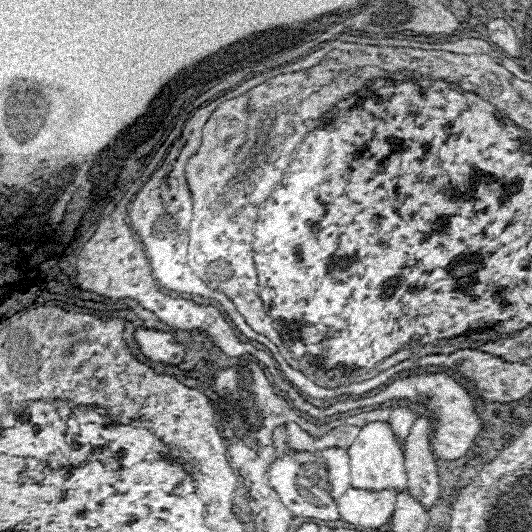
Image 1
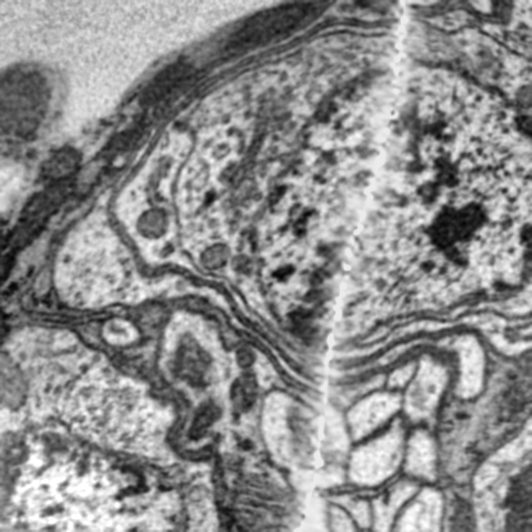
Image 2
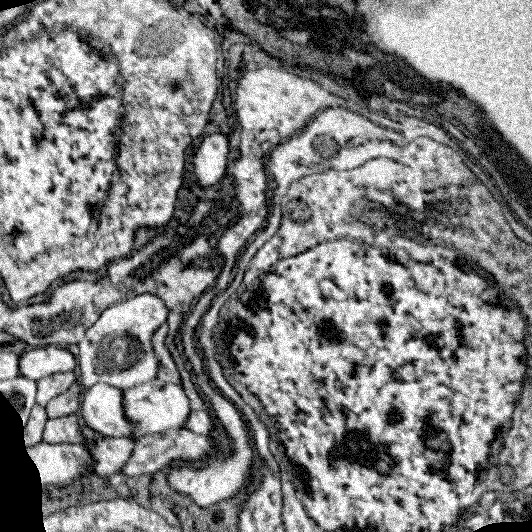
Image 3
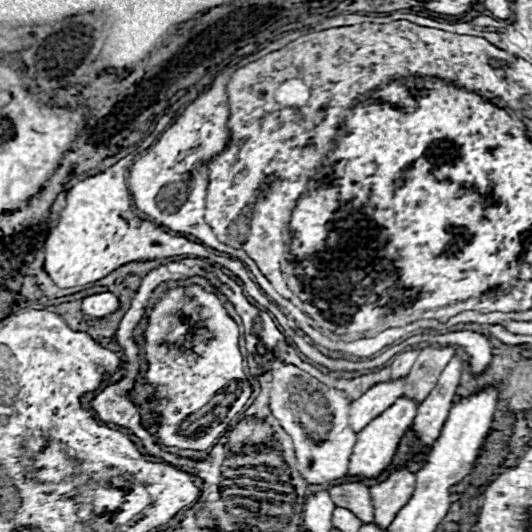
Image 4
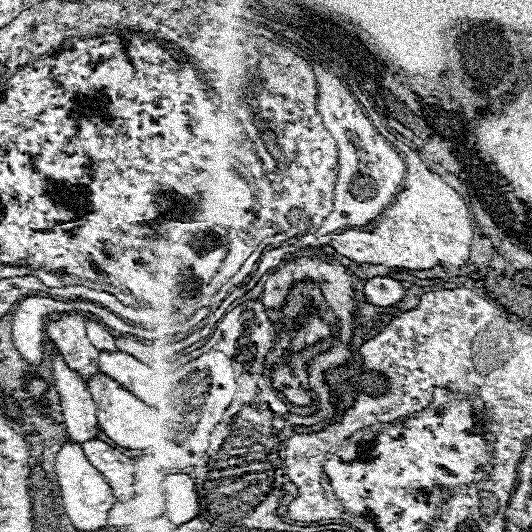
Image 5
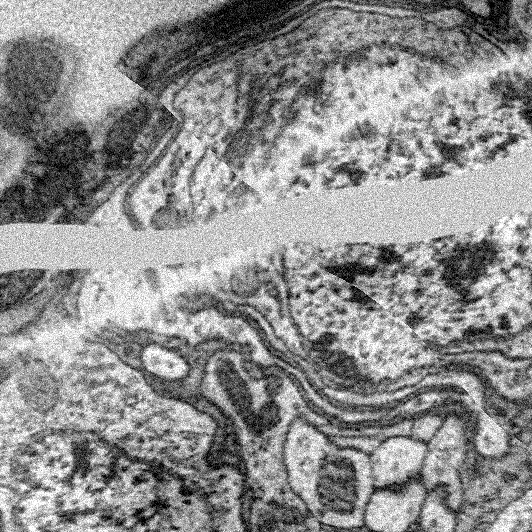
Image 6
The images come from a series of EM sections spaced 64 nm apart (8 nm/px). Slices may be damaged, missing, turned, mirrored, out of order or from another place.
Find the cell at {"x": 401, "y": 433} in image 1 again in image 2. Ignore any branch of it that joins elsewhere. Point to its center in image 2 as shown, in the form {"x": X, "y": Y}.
{"x": 399, "y": 378}

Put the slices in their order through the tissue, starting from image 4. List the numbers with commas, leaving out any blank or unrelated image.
4, 5, 2, 6, 3, 1

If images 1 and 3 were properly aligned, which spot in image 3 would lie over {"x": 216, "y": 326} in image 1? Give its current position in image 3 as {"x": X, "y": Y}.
{"x": 237, "y": 223}

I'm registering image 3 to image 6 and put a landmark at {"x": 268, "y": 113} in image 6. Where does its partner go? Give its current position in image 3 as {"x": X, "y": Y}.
{"x": 435, "y": 228}

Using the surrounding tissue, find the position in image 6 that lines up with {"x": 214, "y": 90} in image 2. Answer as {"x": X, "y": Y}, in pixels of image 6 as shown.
{"x": 210, "y": 61}

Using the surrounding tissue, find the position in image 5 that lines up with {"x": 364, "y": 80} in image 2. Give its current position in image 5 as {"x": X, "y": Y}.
{"x": 153, "y": 39}

